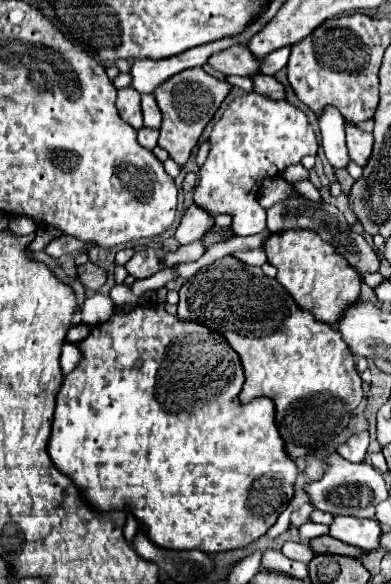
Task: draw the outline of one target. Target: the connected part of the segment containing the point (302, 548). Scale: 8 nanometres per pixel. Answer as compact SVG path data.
M286 542L282 546L282 554L292 558L292 560L300 560L304 564L308 564L314 558L314 552L310 552L310 548L306 544L302 544L302 542L298 542L298 544L296 542Z

